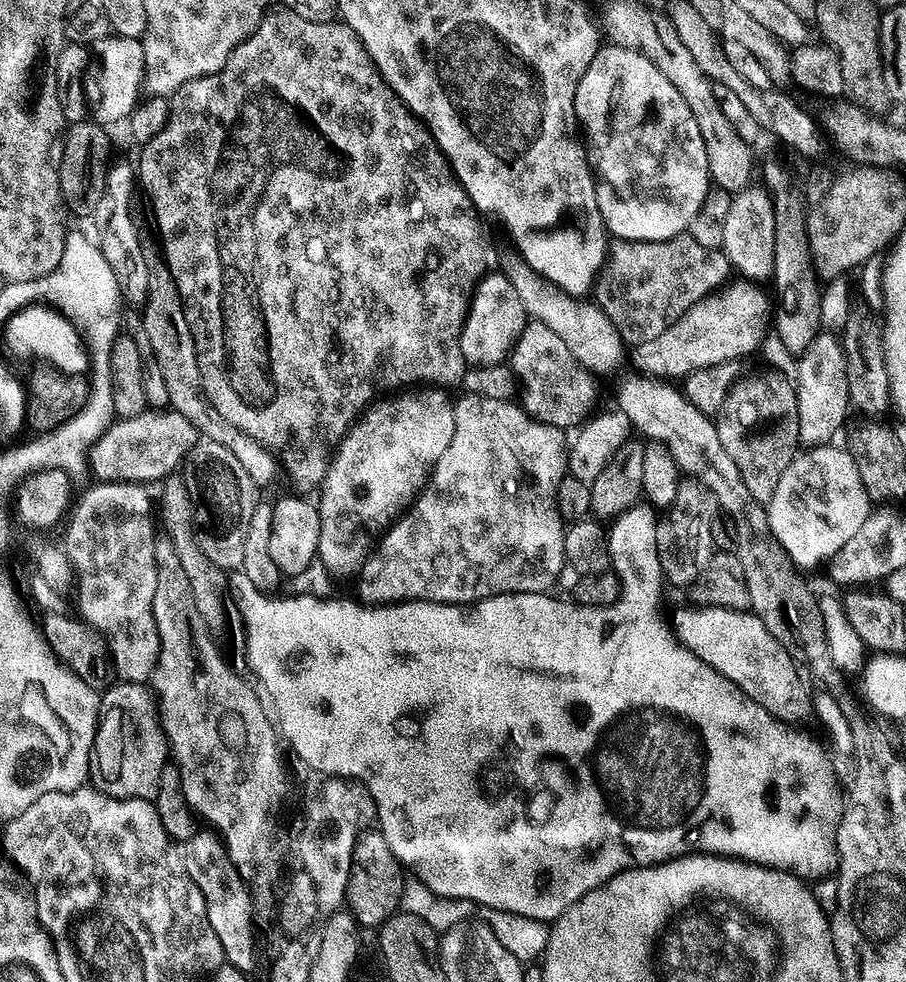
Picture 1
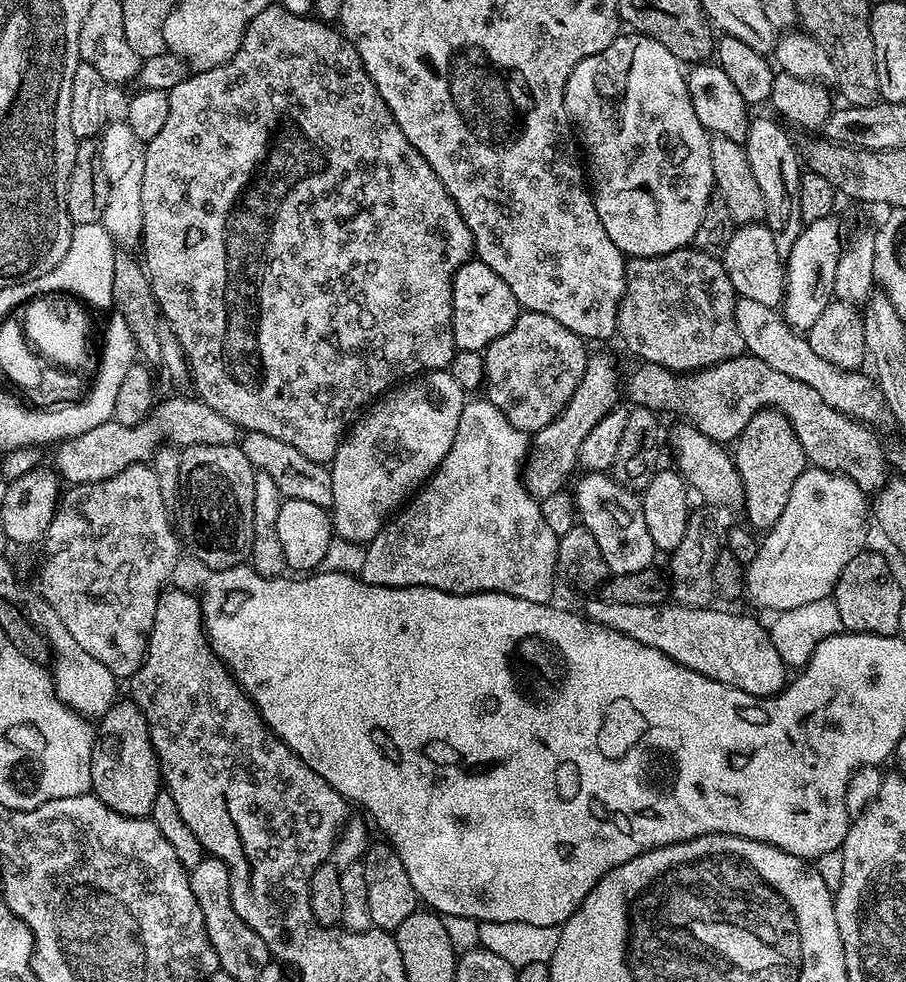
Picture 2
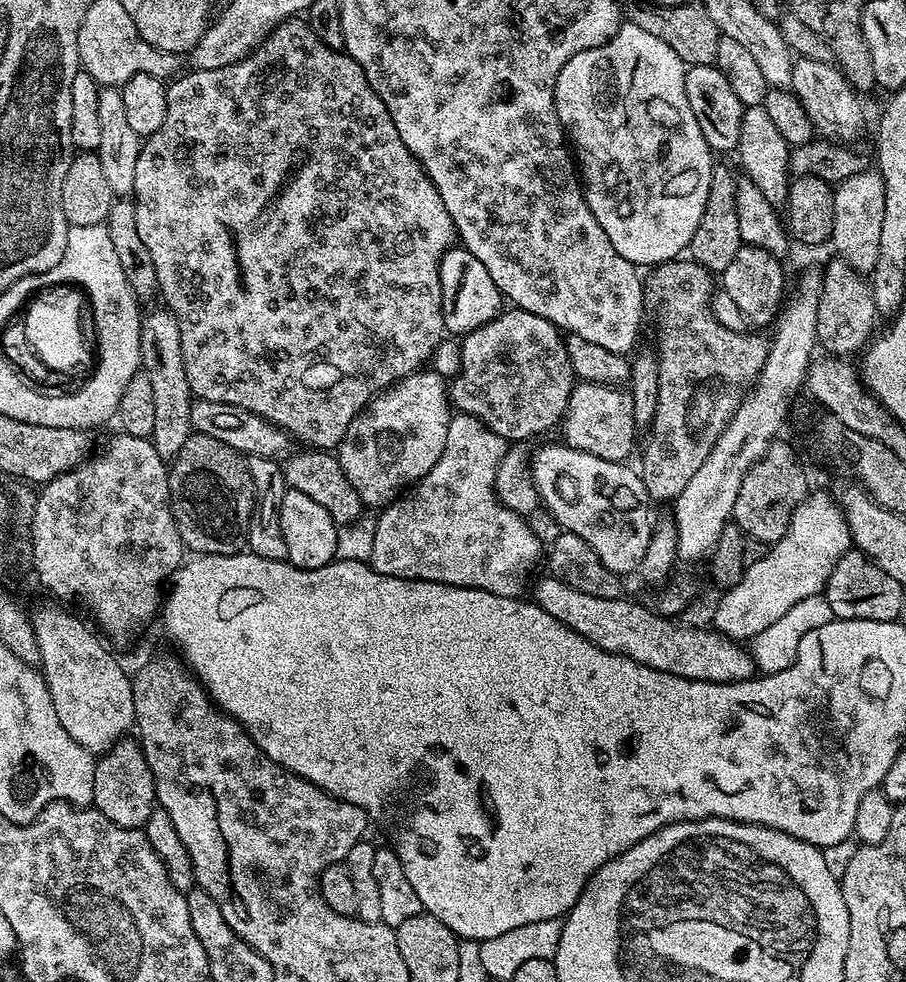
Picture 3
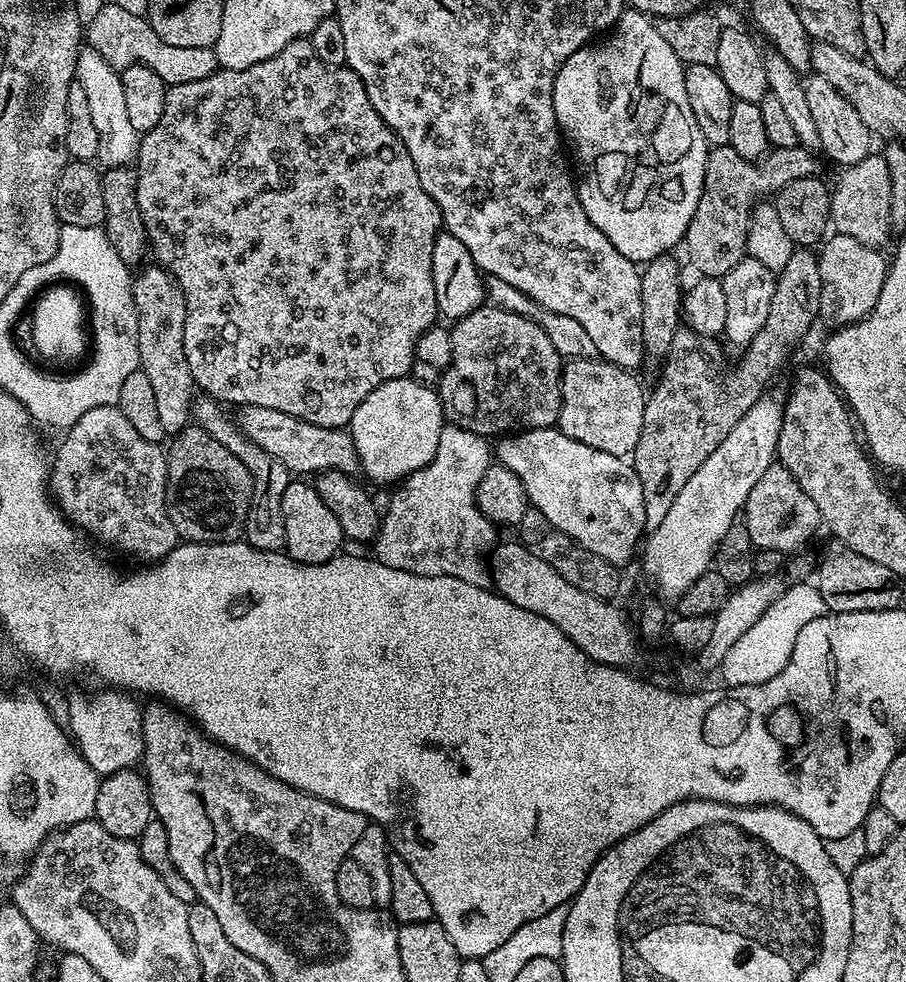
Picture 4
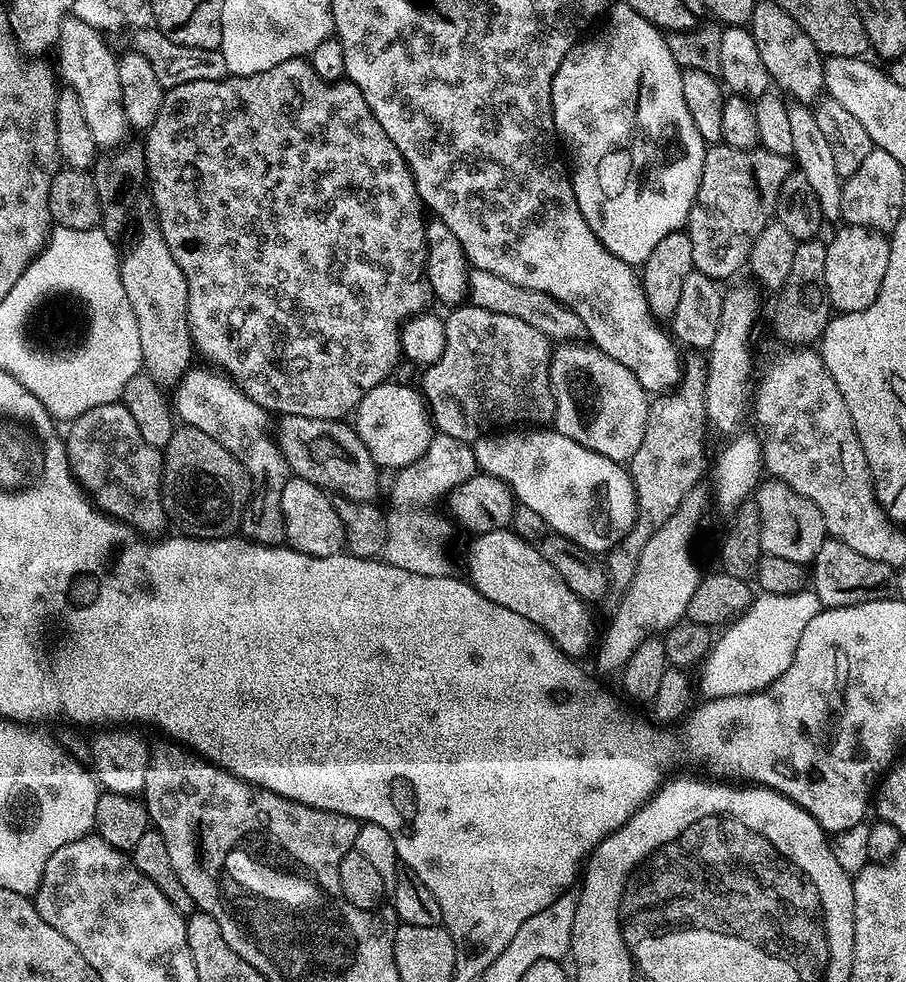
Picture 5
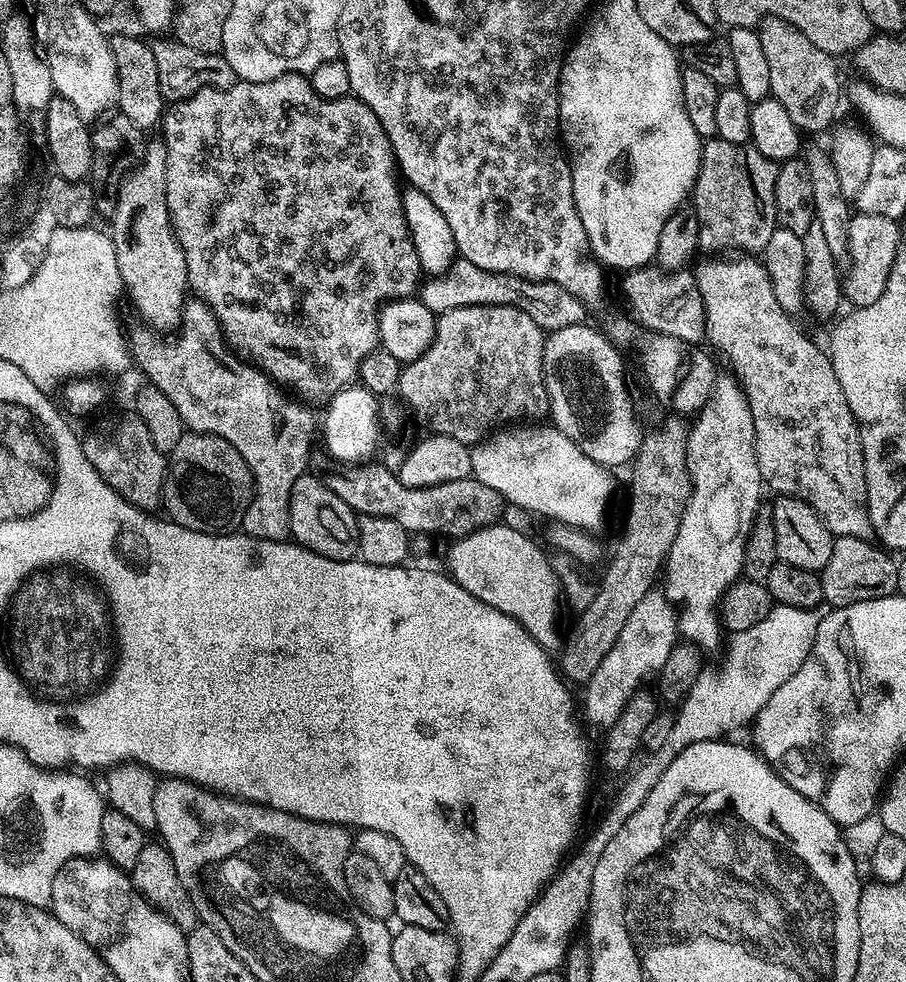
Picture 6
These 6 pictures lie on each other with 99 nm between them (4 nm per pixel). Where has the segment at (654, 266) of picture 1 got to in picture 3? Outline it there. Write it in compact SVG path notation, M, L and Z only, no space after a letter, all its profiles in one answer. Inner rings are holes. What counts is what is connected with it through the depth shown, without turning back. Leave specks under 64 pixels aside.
M677 258L675 260L667 260L664 264L655 265L651 269L649 276L643 277L644 286L644 303L656 307L656 320L660 323L660 352L658 351L658 359L660 361L660 377L658 378L658 410L654 410L654 418L652 419L652 427L647 429L645 438L642 440L642 448L644 444L644 457L638 463L638 471L640 478L644 482L644 488L648 491L649 501L668 500L674 502L678 498L678 494L682 494L682 490L686 490L690 478L694 478L694 474L702 466L702 462L706 462L706 458L710 458L710 450L714 450L714 446L718 442L718 438L726 430L726 426L734 418L734 414L740 408L746 393L755 385L756 380L760 377L760 371L764 368L764 363L768 357L770 347L767 339L756 341L754 337L748 336L747 331L735 332L734 330L726 330L726 326L722 326L714 318L712 313L712 293L714 291L713 273L705 270L702 265L691 258ZM685 259L685 260L684 260ZM728 392L728 400L720 400Z

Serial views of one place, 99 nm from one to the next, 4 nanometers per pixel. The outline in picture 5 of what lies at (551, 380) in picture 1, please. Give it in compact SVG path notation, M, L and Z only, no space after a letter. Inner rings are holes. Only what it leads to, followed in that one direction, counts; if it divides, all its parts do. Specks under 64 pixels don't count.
M471 302L449 312L444 320L446 350L438 362L423 369L422 395L435 431L475 442L501 426L547 425L556 414L550 386L553 345L548 337L522 318L494 314L494 310L482 310Z

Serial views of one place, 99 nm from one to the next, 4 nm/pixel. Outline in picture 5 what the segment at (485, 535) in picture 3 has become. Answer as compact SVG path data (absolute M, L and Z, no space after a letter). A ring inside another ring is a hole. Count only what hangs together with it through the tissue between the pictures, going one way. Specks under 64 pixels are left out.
M443 434L433 435L430 446L426 446L426 454L395 473L396 481L392 484L392 492L396 495L396 509L387 513L388 542L383 559L396 568L410 570L410 574L453 575L448 544L439 540L440 532L432 528L432 516L424 508L430 507L435 500L443 501L449 492L471 476L477 475L477 472L476 454L471 443Z

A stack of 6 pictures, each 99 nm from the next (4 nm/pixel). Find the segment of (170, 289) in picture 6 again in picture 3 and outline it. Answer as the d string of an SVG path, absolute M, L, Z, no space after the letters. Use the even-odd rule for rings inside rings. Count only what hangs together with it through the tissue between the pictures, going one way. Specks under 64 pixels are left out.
M159 307L153 312L145 311L140 321L140 359L142 370L150 374L154 390L154 434L150 439L162 459L170 462L176 457L178 450L182 450L186 438L193 434L190 410L194 397L182 358L180 323L167 307Z

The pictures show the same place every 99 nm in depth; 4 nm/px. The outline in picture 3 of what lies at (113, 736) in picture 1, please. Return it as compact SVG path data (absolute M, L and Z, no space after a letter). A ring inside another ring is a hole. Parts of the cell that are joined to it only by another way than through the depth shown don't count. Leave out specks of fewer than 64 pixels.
M135 739L118 740L113 748L109 748L96 760L91 807L106 814L106 818L110 818L114 826L143 829L146 818L150 818L157 802L150 766Z

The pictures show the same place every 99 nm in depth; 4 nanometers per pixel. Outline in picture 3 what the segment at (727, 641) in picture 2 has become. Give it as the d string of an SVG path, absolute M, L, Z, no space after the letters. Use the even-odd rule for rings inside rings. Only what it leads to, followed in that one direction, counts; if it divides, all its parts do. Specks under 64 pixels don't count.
M544 574L536 584L534 602L546 614L558 618L570 630L582 634L602 651L629 656L636 664L645 664L666 674L687 680L709 680L715 684L733 684L751 680L754 661L751 651L722 633L707 628L688 628L672 618L657 616L651 607L643 608L629 598L611 600L582 594L556 576Z

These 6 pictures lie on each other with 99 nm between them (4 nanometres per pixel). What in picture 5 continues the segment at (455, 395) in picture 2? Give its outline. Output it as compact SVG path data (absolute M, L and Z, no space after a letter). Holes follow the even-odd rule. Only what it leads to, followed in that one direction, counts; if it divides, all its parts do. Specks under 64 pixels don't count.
M392 383L374 386L374 390L364 395L354 410L354 427L376 465L381 469L399 470L426 454L426 446L430 446L434 435L434 425L423 395L408 384Z

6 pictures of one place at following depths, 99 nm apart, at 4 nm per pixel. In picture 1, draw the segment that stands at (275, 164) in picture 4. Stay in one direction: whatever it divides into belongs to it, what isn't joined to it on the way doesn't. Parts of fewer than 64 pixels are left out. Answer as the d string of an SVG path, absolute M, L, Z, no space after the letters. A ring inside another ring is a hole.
M283 6L264 13L260 24L243 40L238 47L232 51L226 66L222 66L220 72L209 76L199 76L197 80L186 82L183 86L172 93L168 100L168 117L166 126L154 138L150 138L148 144L143 145L140 151L140 164L138 163L138 184L148 195L152 203L152 216L156 219L156 228L160 231L160 240L164 243L162 257L164 265L168 267L172 275L176 290L180 295L180 301L184 303L184 317L190 326L190 334L194 338L194 346L198 354L198 370L202 370L202 386L212 408L226 418L226 422L238 426L238 430L246 430L250 438L262 442L267 448L271 448L277 454L285 452L288 458L284 464L288 473L300 484L319 485L328 472L329 463L336 451L336 445L344 439L348 429L356 423L361 412L377 399L378 394L384 394L387 388L403 389L405 386L449 386L448 384L459 385L464 379L466 361L462 354L460 335L464 318L468 314L468 301L472 299L472 290L475 288L480 277L489 271L488 265L488 244L484 241L484 228L480 225L481 217L472 205L472 199L466 194L466 190L452 174L452 168L448 165L440 152L440 147L434 142L427 128L408 111L404 103L398 97L392 100L394 90L382 78L377 68L364 68L364 60L360 64L352 64L352 72L348 72L348 64L332 64L332 48L344 48L344 44L336 44L336 36L344 36L344 27L328 28L332 20L326 22L306 22L306 18L298 18L298 14L291 12Z

